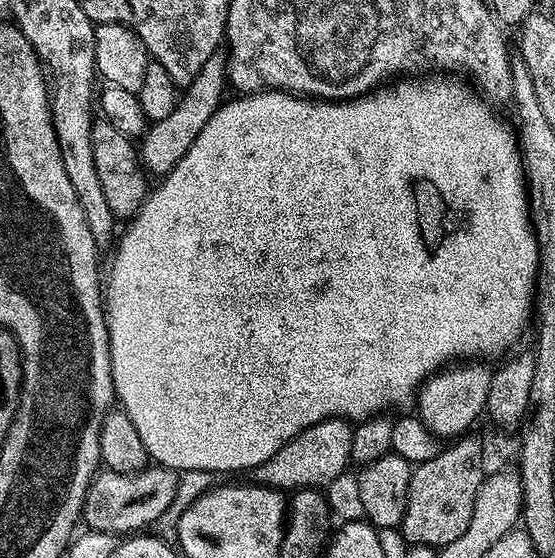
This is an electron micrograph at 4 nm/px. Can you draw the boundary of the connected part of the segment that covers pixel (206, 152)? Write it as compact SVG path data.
M403 78L390 86L380 86L356 100L317 100L300 96L294 92L268 90L240 95L239 100L228 99L205 123L205 128L197 135L193 146L181 158L173 171L158 181L150 189L139 211L131 217L127 228L118 233L114 241L115 253L111 261L106 261L105 275L101 280L101 291L105 301L107 333L109 334L109 354L111 355L111 377L115 387L118 407L136 427L148 457L156 465L170 468L176 473L197 470L207 472L243 472L261 466L285 442L297 438L301 430L317 426L326 420L349 420L362 422L378 417L386 408L395 408L416 395L417 389L429 376L434 376L444 366L452 362L463 362L468 358L487 358L510 353L511 348L523 336L527 323L533 320L533 305L537 300L537 277L539 274L539 237L533 227L533 208L529 203L529 184L525 179L525 161L517 143L516 133L499 116L491 113L492 105L478 91L465 88L455 80L427 80L431 78Z

